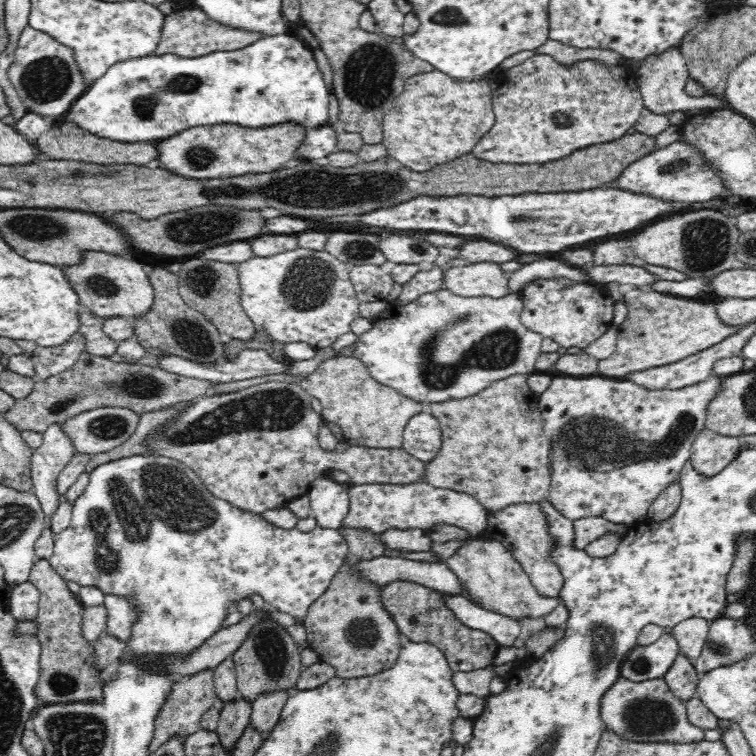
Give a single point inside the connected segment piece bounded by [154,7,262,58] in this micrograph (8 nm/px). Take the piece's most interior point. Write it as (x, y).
(189, 33)

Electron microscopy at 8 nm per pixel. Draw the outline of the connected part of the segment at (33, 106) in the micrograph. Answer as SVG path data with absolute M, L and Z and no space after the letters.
M26 26L20 34L14 64L8 70L9 79L28 111L53 119L70 110L84 94L86 85L72 51L48 33Z

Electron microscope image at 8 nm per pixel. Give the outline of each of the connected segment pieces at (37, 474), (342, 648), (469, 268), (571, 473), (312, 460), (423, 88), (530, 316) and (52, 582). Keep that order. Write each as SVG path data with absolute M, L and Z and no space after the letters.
M52 424L42 433L43 443L40 448L33 449L30 462L32 491L50 518L58 508L57 482L60 472L74 456L77 448L62 431L62 426Z
M349 557L343 568L334 576L330 586L310 606L303 618L308 644L320 662L334 667L335 676L342 679L370 676L389 669L396 662L401 645L401 631L398 630L393 618L385 611L379 598L380 585L359 578L354 573L354 558Z
M493 262L472 263L444 270L444 288L465 297L502 298L511 292L508 275Z
M591 375L588 377L570 377L554 376L549 388L539 394L538 406L542 411L543 430L546 436L550 438L551 450L549 460L552 464L551 483L547 501L561 514L564 518L571 521L580 520L588 517L602 517L607 521L622 523L626 525L634 524L636 520L645 518L648 515L652 501L664 490L674 479L678 479L678 474L682 467L690 460L690 450L698 434L706 429L706 414L708 406L718 392L724 386L726 375L712 375L704 382L694 386L686 386L678 390L644 390L641 386L630 382L629 380L604 377L600 375Z
M268 381L255 386L250 386L240 391L231 392L228 394L212 394L211 396L201 397L190 401L189 405L181 408L175 417L168 421L166 426L162 426L160 430L154 430L152 434L146 436L146 440L143 442L147 446L147 450L158 453L167 457L172 457L177 462L185 464L188 468L191 468L201 479L202 482L208 487L211 493L214 493L216 497L222 498L225 501L232 503L235 507L242 510L247 510L256 514L266 512L266 510L272 510L275 508L286 507L292 499L298 498L301 495L306 495L310 484L318 478L321 478L326 470L344 470L351 478L351 482L355 484L408 484L411 482L423 481L423 472L425 469L425 462L412 456L408 453L404 447L394 448L372 448L366 446L350 445L348 442L340 441L338 444L338 450L336 452L325 451L320 446L318 440L318 434L325 422L321 414L316 413L311 405L311 395L306 392L299 383L286 383L281 381Z
M436 69L407 78L403 94L397 97L393 108L382 121L382 143L386 146L387 156L395 158L414 172L426 172L472 151L474 145L495 123L491 91L489 78L467 82L454 79Z
M552 277L549 279L537 278L522 287L520 298L523 301L521 322L525 328L557 342L564 348L580 348L582 351L590 346L594 340L601 338L612 328L615 302L610 294L602 286L594 282L571 281L564 277Z
M38 559L33 564L29 581L41 594L36 616L37 634L42 643L40 682L36 686L36 695L40 697L40 702L54 704L99 699L103 684L113 673L110 669L99 672L93 668L93 646L86 642L80 630L83 604L68 589L66 581L50 567L49 561Z

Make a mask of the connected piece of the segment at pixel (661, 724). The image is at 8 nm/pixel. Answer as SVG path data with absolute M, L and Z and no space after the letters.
M622 676L602 695L600 716L607 730L626 742L702 742L706 729L694 725L688 719L686 703L676 697L663 678L644 682L628 680Z

